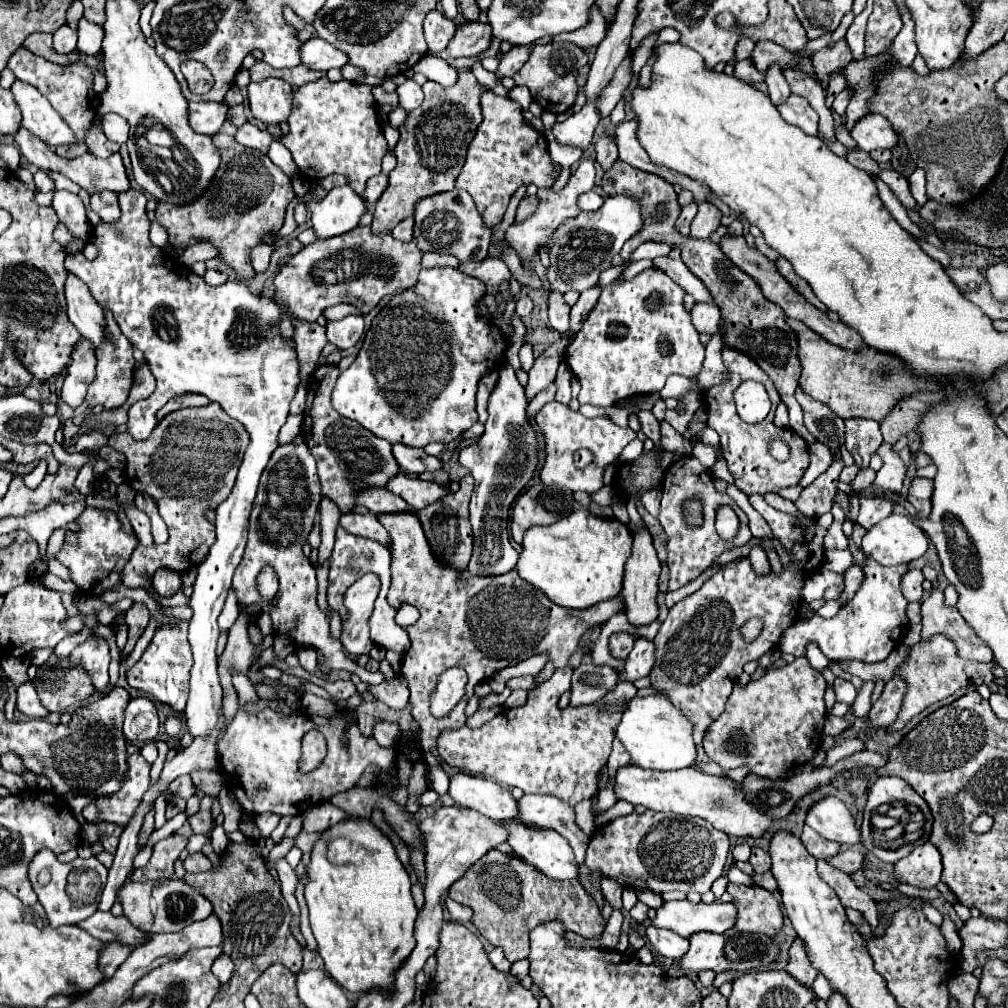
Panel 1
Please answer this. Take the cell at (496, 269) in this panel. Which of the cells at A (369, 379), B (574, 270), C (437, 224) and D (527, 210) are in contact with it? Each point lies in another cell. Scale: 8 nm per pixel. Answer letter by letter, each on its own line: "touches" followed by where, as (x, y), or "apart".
A: touches (474, 276)
B: apart
C: touches (475, 262)
D: apart

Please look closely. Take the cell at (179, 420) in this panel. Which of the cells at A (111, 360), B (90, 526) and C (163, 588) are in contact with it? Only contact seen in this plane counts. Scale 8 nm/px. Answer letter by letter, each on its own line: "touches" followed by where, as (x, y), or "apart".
A: apart
B: touches (126, 562)
C: touches (167, 568)

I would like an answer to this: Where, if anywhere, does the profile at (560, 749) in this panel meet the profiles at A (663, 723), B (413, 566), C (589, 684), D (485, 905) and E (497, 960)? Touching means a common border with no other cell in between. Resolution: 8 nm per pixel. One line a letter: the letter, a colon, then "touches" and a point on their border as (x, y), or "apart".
A: touches (616, 726)
B: touches (446, 730)
C: touches (597, 701)
D: apart
E: apart

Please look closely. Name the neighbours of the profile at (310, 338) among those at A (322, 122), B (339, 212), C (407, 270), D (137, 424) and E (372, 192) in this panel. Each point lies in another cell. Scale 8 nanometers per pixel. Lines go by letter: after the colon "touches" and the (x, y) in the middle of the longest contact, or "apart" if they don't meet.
A: apart
B: apart
C: touches (295, 325)
D: touches (297, 360)
E: apart

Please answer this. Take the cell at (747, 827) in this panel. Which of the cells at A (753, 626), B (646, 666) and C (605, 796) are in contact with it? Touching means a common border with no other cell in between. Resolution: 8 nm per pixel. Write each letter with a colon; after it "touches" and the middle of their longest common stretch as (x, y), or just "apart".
A: apart
B: apart
C: touches (614, 792)

